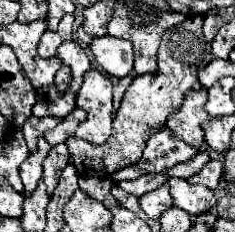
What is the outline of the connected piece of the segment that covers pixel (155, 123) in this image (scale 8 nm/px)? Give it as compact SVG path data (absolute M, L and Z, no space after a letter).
M189 17L163 35L159 45L159 71L137 75L133 79L123 95L119 111L115 113L113 135L109 137L107 145L95 147L77 137L65 141L69 147L71 163L75 163L75 169L81 177L109 177L123 167L139 163L147 139L165 129L167 119L179 111L185 93L193 91L197 83L197 71L211 61L211 45L205 41L201 25L203 17Z

